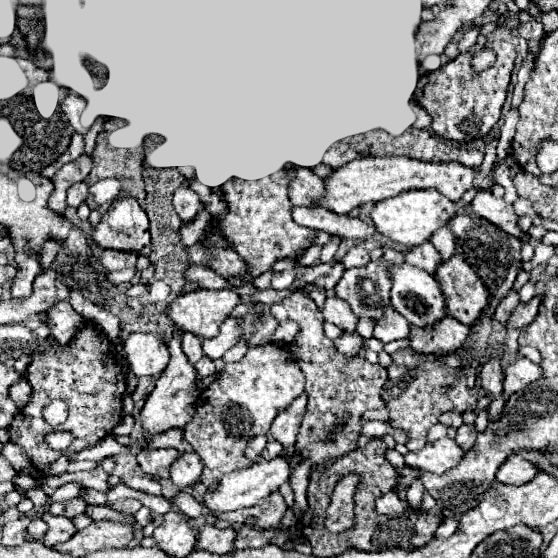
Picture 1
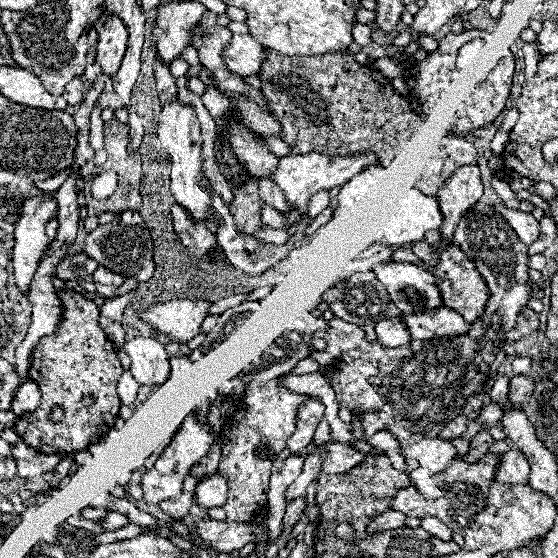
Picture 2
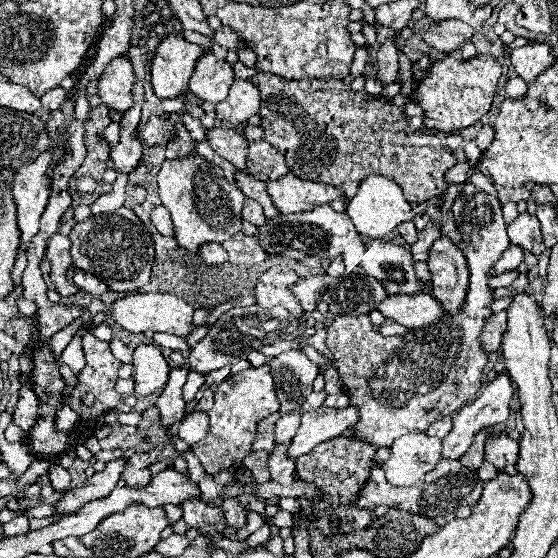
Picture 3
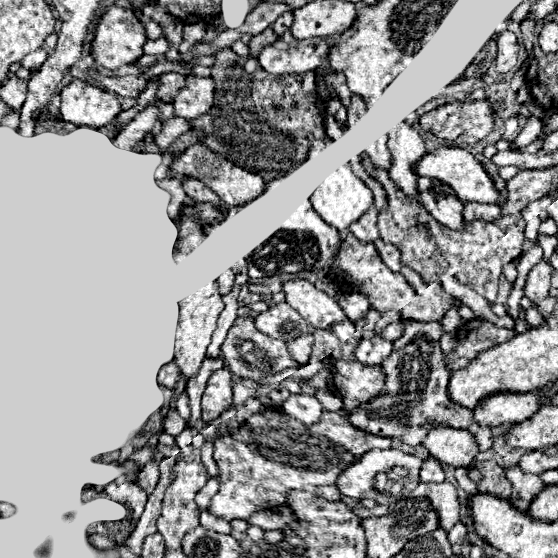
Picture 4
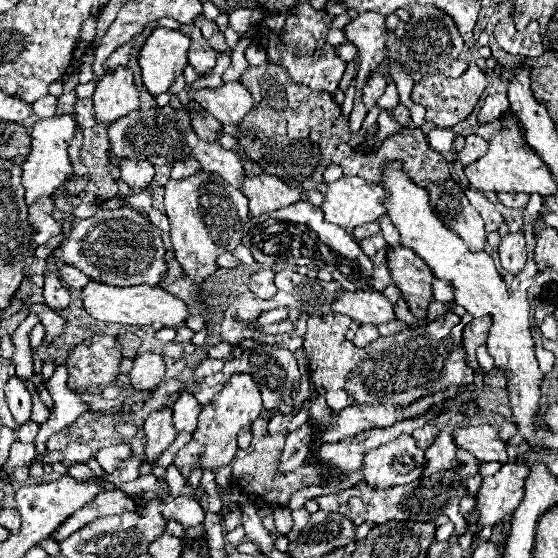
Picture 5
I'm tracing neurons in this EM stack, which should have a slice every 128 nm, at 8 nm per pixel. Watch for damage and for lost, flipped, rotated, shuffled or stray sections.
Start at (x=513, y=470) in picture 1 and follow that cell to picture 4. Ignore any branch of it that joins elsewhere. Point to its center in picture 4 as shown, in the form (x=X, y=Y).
(x=452, y=447)

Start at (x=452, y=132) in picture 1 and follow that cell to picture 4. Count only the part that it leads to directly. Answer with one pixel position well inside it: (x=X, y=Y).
(x=468, y=122)

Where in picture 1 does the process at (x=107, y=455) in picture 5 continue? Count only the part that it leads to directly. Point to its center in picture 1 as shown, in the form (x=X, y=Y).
(x=155, y=462)

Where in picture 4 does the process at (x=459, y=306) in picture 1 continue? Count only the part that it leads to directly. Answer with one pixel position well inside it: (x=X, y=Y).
(x=361, y=268)

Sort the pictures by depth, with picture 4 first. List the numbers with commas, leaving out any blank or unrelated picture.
4, 5, 3, 2, 1

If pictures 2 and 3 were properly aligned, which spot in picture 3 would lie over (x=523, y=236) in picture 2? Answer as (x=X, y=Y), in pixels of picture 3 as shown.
(x=517, y=230)

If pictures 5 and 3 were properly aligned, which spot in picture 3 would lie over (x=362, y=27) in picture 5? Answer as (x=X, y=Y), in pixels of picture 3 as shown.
(x=366, y=22)

